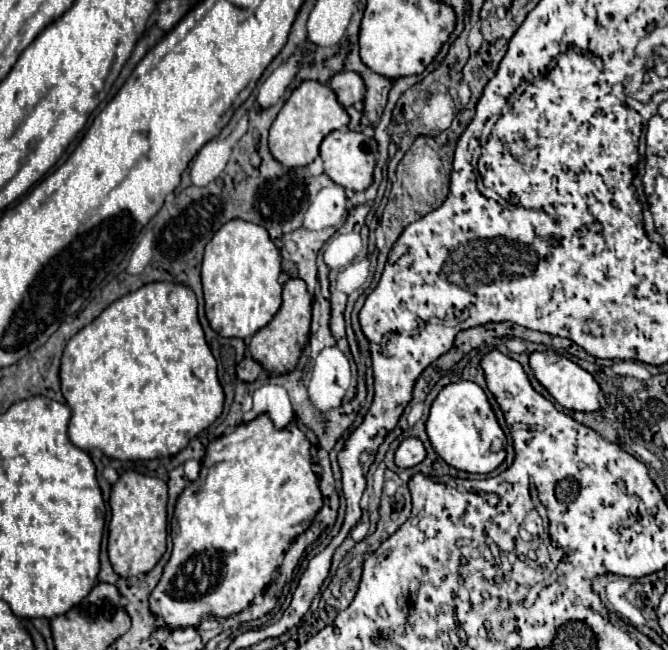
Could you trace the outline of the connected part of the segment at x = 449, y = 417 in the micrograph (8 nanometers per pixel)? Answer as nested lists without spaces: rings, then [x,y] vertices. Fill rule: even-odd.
[[[470,380],[452,382],[440,390],[426,420],[426,434],[434,452],[446,464],[470,474],[488,474],[496,470],[506,456],[506,436],[496,422],[488,398],[484,390]]]

